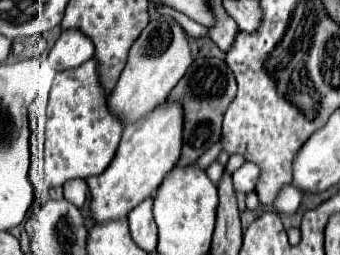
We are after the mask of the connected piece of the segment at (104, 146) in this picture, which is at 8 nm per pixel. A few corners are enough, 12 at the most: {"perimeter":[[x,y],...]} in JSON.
{"perimeter":[[93,57],[59,71],[45,123],[51,187],[103,173],[123,125]]}

